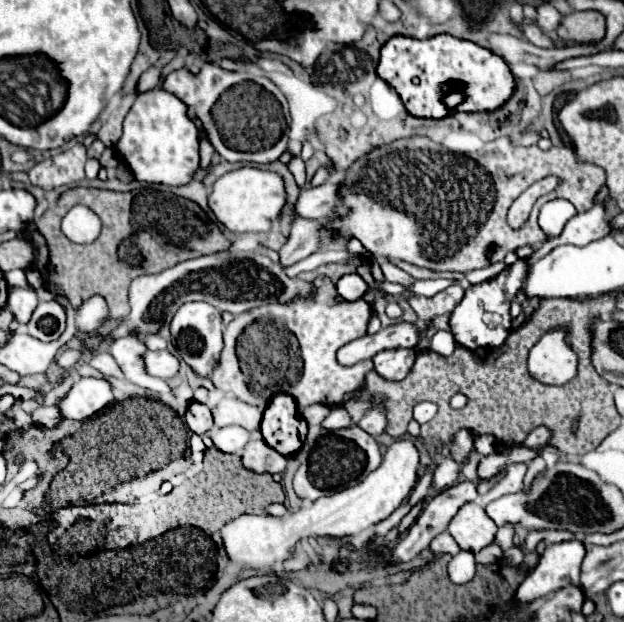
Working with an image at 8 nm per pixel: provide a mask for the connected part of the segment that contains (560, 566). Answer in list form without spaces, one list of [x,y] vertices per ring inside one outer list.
[[[578,540],[548,546],[538,566],[530,570],[530,574],[518,586],[514,602],[530,604],[560,588],[578,586],[582,558],[584,558],[584,544]]]

